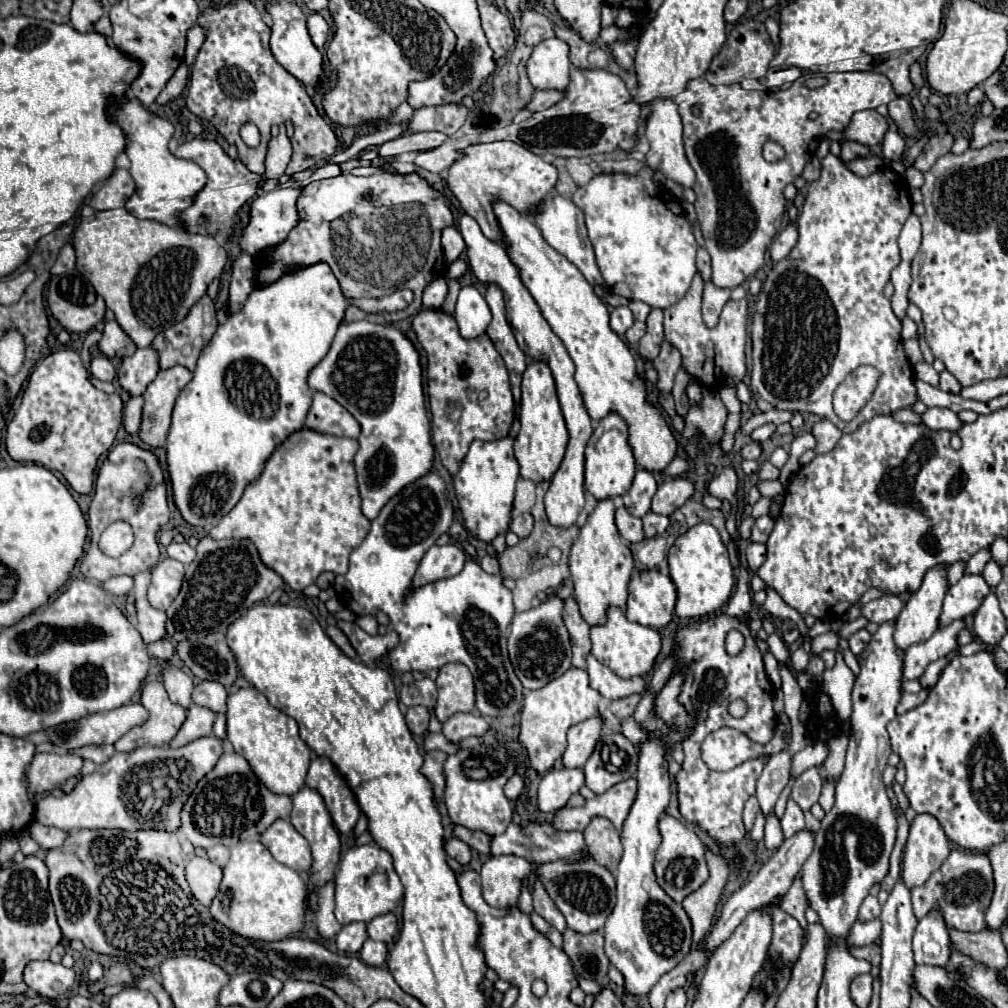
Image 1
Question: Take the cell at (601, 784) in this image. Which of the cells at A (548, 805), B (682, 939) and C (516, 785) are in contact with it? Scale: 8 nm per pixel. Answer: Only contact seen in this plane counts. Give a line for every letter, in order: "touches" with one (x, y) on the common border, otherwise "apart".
A: touches (583, 776)
B: touches (636, 763)
C: apart

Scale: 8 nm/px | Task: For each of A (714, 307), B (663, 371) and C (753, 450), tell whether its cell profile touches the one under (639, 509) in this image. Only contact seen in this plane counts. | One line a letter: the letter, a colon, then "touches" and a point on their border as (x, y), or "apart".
A: apart
B: apart
C: apart

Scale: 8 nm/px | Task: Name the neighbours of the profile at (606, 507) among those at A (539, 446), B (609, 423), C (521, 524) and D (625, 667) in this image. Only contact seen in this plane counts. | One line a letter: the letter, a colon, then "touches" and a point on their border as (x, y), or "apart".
A: apart
B: touches (607, 498)
C: apart
D: touches (605, 614)

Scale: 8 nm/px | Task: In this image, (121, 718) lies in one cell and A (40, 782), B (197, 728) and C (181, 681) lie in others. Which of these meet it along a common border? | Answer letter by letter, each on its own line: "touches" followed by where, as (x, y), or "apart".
A: touches (64, 752)
B: apart
C: apart

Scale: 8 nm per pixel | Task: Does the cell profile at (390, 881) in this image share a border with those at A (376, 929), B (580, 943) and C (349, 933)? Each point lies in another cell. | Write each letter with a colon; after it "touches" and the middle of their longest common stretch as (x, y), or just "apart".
A: touches (381, 915)
B: apart
C: touches (354, 921)

